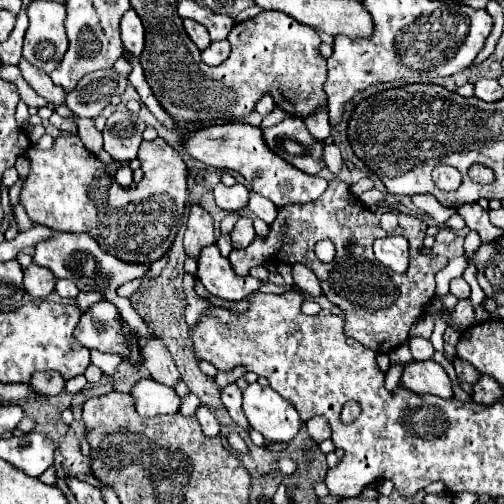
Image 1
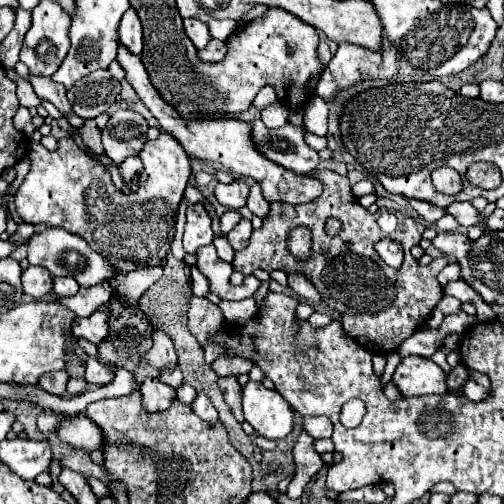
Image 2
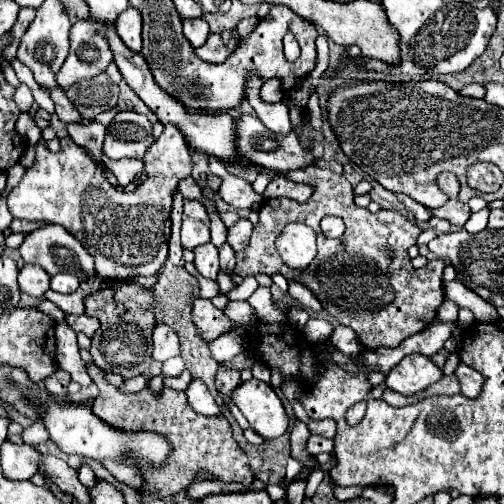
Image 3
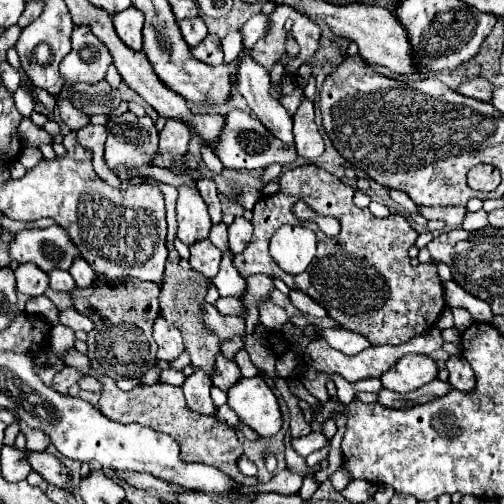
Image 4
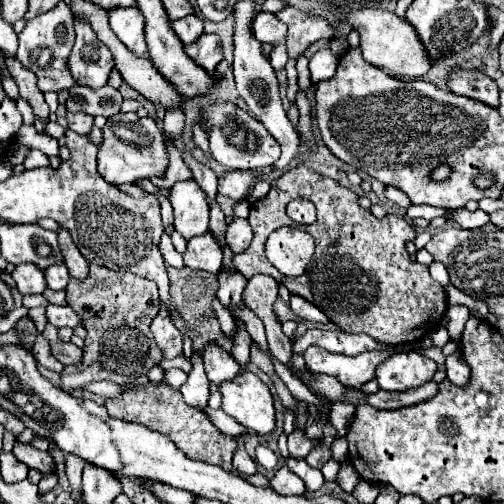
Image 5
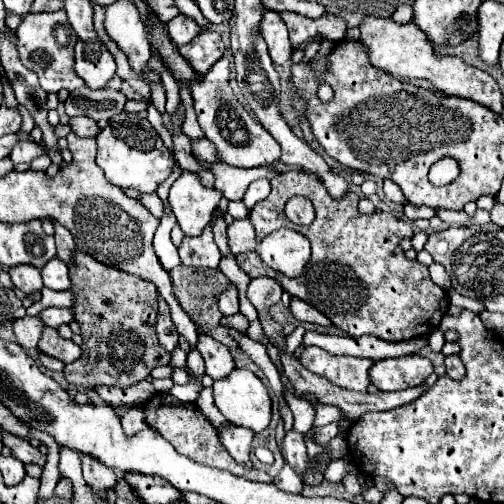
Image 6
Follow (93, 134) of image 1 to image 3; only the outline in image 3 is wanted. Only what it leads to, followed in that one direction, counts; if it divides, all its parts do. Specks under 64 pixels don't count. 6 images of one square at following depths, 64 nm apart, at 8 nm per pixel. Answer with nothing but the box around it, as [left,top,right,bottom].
[102,153,145,187]

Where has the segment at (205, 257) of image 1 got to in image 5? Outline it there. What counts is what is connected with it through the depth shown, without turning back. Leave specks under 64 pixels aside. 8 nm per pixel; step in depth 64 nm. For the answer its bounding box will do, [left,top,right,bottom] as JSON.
[184,234,222,272]

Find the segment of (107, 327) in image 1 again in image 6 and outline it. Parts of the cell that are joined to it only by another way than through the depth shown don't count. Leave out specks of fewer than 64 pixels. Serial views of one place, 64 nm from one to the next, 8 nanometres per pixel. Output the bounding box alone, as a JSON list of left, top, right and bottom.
[40,308,74,328]

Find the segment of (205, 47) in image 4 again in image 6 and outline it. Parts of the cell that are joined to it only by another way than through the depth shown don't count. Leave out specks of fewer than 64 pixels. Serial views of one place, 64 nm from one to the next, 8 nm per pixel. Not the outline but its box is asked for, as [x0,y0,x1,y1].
[178,32,224,74]

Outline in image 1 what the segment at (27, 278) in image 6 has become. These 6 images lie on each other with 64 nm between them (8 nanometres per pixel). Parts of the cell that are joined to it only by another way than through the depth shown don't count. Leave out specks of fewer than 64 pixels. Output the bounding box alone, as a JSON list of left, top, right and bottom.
[24,264,56,298]

